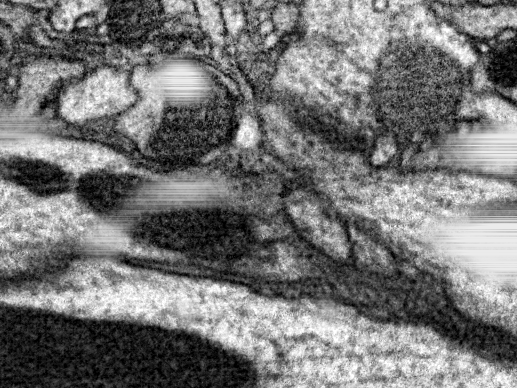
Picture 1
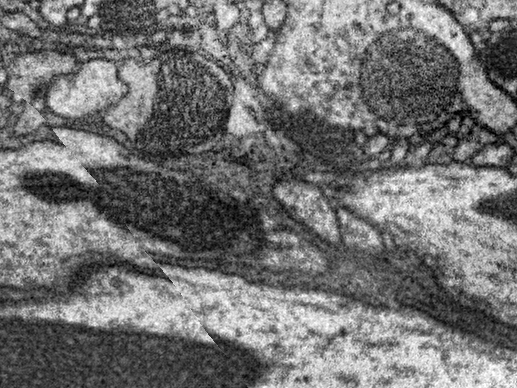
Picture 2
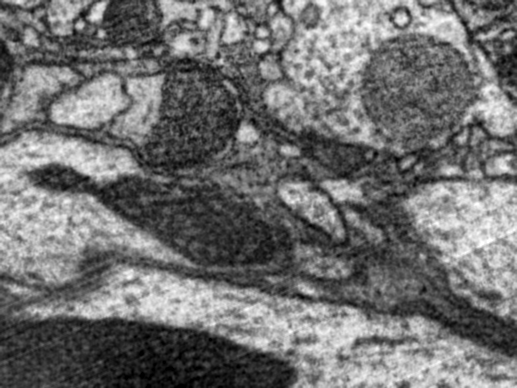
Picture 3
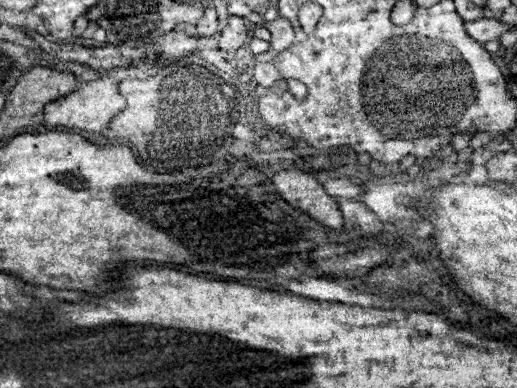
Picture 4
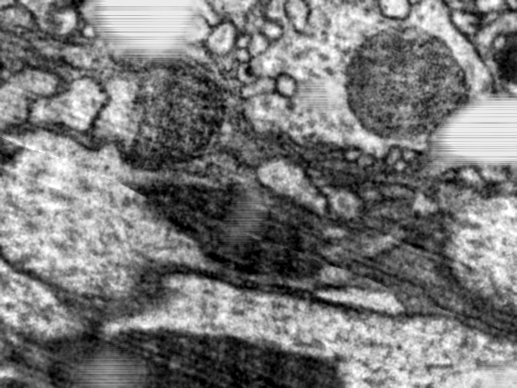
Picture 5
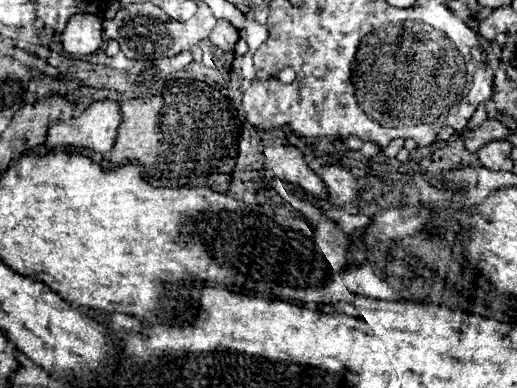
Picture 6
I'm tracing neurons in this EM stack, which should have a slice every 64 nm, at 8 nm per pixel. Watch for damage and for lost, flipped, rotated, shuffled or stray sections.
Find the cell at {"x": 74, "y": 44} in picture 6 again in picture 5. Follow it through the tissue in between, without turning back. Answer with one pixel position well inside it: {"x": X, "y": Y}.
{"x": 67, "y": 20}

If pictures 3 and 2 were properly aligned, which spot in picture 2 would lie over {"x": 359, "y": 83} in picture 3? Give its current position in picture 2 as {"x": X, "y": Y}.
{"x": 350, "y": 74}

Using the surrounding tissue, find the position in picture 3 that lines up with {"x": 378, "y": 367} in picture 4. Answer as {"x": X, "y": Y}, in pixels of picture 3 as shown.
{"x": 378, "y": 367}

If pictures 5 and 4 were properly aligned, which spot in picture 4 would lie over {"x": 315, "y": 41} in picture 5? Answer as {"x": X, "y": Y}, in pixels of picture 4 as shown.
{"x": 327, "y": 45}

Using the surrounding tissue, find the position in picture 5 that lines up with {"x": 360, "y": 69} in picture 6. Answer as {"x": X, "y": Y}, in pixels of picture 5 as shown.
{"x": 357, "y": 79}

